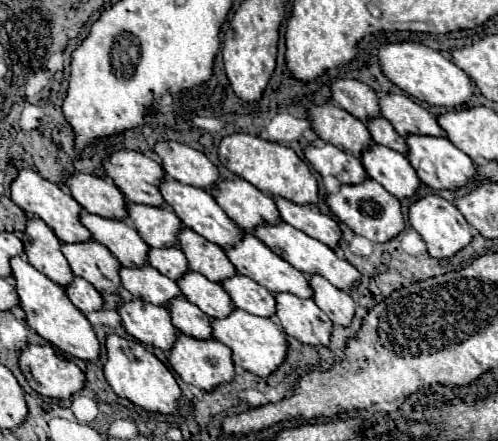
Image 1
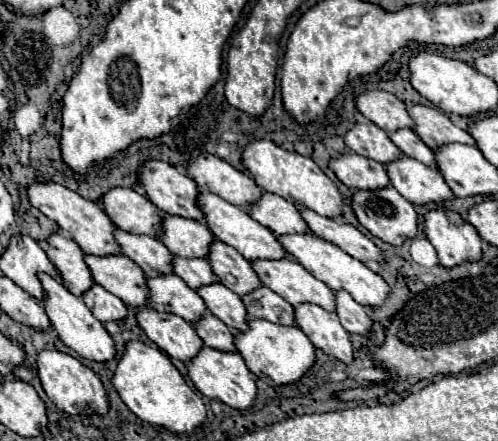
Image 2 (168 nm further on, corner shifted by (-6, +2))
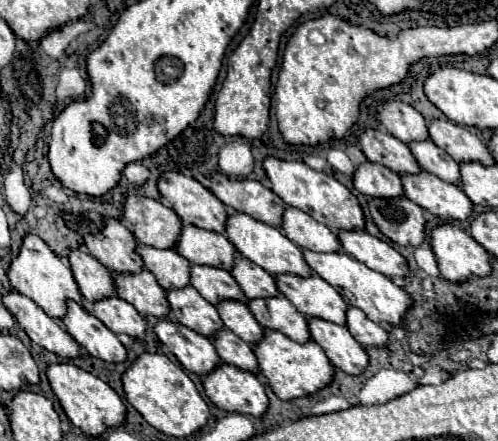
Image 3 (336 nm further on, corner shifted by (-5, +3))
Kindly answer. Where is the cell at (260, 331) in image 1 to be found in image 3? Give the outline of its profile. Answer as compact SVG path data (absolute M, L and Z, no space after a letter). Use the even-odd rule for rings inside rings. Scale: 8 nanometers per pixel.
M265 331L263 339L255 345L255 355L259 361L259 369L267 377L273 393L283 401L313 395L319 389L327 387L335 375L335 367L331 365L325 351L315 341L301 345L291 341L279 331Z

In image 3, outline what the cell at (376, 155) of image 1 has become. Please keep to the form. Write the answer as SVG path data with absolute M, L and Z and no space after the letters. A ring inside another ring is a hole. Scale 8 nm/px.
M427 171L401 175L401 181L407 199L445 221L465 221L473 213L473 203L461 187L445 183Z

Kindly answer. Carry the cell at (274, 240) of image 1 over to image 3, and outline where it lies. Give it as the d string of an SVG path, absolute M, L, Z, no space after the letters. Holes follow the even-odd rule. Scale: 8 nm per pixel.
M303 249L303 255L305 255L305 261L309 263L309 267L319 275L323 277L333 289L337 289L337 293L343 297L343 301L351 307L357 307L361 309L371 321L375 323L387 323L391 327L399 325L401 319L405 319L409 307L411 307L411 295L397 287L389 277L369 269L367 265L363 265L361 261L349 257L345 251L339 251L339 253L315 253L315 251L309 251L309 249Z

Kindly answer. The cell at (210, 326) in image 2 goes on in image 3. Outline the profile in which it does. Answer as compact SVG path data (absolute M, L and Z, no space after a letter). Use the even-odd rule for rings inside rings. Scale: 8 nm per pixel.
M229 329L219 331L217 337L213 339L213 345L223 363L249 371L249 373L255 373L255 375L259 373L259 365L257 365L257 357L255 357L253 349L241 337L237 337L233 331L229 331Z

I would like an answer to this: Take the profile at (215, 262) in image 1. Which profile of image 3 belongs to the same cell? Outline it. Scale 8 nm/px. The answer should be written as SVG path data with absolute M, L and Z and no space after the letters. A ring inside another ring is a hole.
M239 257L235 261L235 267L231 271L239 287L243 289L247 299L257 299L257 297L277 297L279 289L275 283L275 277L271 277L265 269L255 265L253 261Z

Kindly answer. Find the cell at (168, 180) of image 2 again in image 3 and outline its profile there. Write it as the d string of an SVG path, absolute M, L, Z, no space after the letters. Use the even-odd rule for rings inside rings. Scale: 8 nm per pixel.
M163 173L159 179L161 195L171 203L185 225L225 233L227 207L197 179L181 173Z

